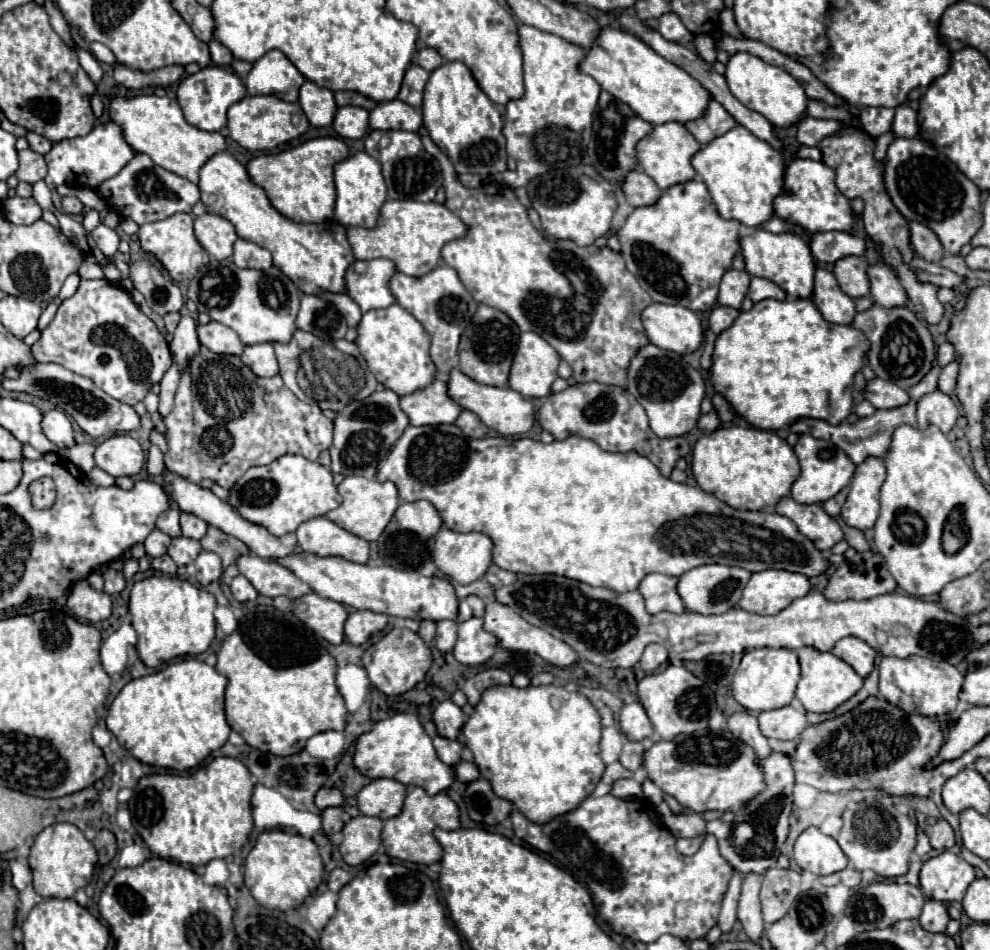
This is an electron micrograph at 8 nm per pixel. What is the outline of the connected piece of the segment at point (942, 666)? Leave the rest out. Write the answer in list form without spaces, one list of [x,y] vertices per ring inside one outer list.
[[[883,657],[879,663],[879,693],[907,713],[927,717],[949,717],[957,707],[957,695],[963,685],[963,675],[947,661],[931,661],[927,657]]]

